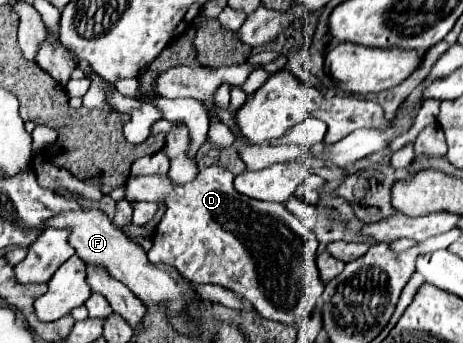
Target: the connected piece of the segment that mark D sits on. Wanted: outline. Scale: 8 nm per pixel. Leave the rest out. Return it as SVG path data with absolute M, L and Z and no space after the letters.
M220 166L199 170L196 178L185 184L174 184L168 178L168 174L132 178L126 190L128 200L144 200L166 206L152 236L152 248L148 252L148 260L174 266L184 278L188 278L194 284L218 284L240 294L266 320L282 322L286 326L300 324L304 322L304 318L316 312L320 304L320 294L324 290L324 282L320 280L316 270L318 240L314 232L306 228L282 204L260 202L242 196L234 190L232 180L234 176Z

